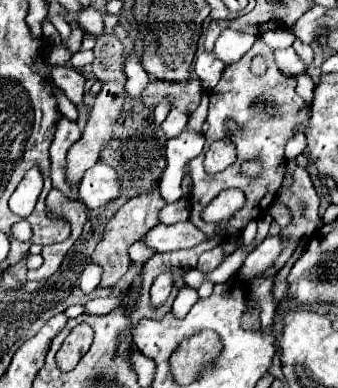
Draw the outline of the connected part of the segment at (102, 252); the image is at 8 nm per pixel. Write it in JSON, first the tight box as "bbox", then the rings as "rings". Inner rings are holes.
{"bbox":[92,190,164,288],"rings":[[[156,190],[154,194],[148,194],[148,196],[136,196],[136,198],[130,198],[106,224],[104,228],[104,236],[102,240],[98,242],[96,250],[92,252],[92,262],[100,264],[104,268],[104,274],[102,274],[102,282],[100,286],[102,288],[112,288],[128,270],[130,266],[130,256],[128,256],[128,248],[138,242],[152,226],[158,224],[158,212],[164,208],[164,200],[160,196],[160,190]]]}

